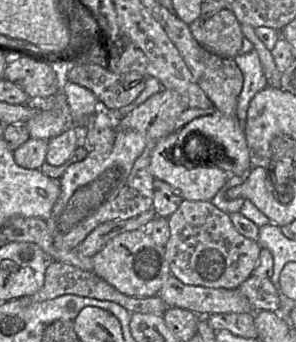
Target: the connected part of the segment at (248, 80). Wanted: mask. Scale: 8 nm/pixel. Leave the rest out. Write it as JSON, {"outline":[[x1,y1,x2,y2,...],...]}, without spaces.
{"outline":[[255,49,246,54,237,55,233,59,243,75,243,86,237,99,236,116,244,129,250,101,259,91,268,86,268,80]]}

